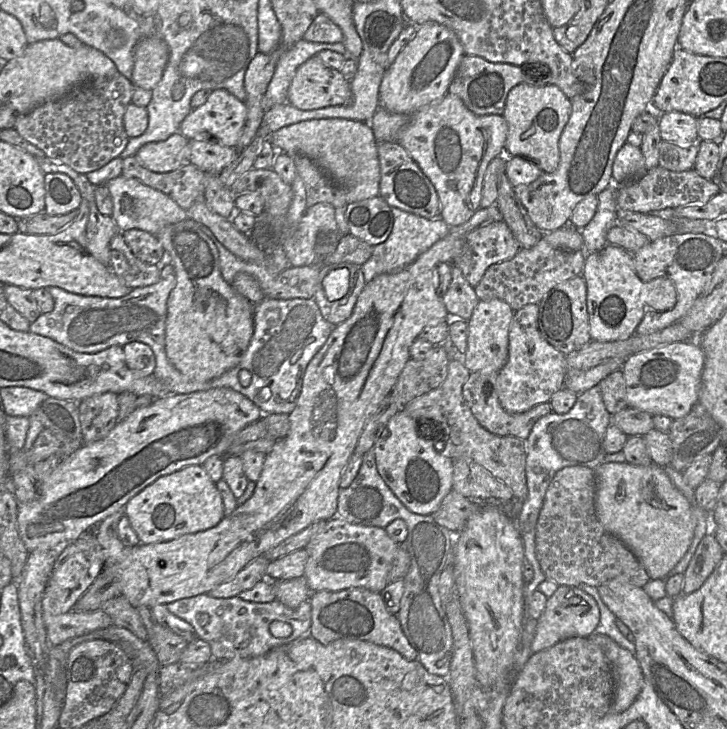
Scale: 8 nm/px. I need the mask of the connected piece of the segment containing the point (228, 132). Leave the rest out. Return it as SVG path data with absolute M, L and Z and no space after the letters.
M215 89L199 107L192 109L179 127L187 139L209 133L219 145L235 148L247 116L243 101L225 89Z

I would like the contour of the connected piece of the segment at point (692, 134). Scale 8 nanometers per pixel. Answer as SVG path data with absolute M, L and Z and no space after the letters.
M678 111L661 113L658 118L660 137L677 145L697 144L700 141L697 122L698 118L690 114Z

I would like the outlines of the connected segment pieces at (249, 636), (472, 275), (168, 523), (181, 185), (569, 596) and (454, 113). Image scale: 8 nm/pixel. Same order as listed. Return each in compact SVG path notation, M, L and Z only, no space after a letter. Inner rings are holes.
M208 594L183 598L166 605L167 609L177 617L189 623L194 629L197 638L205 640L211 647L212 657L215 660L229 660L235 657L250 658L263 655L275 647L289 644L294 640L306 636L310 632L312 623L311 603L309 600L302 602L297 608L291 609L278 600L268 603L245 601L238 596L230 598L214 598ZM272 622L284 622L292 627L290 636L277 638L270 632Z
M503 220L489 222L478 226L463 237L463 250L454 259L452 265L456 265L468 283L475 287L481 281L489 266L513 258L519 249L518 242Z
M190 465L162 476L132 497L123 514L137 534L140 544L167 542L186 534L215 527L224 517L220 492L203 465Z
M135 156L123 159L122 176L135 178L169 196L183 210L195 202L205 201L205 173L187 164L167 173L156 173L142 167Z
M560 585L548 598L542 615L537 619L534 639L531 644L533 653L550 648L570 637L588 637L596 633L600 622L600 609L595 599L577 586Z
M446 93L442 99L435 103L423 106L412 113L410 117L410 121L399 131L397 143L399 143L408 152L410 157L417 163L419 168L434 186L440 202L440 218L444 220L449 227L456 227L466 223L480 208L484 175L489 163L495 157L505 155L505 141L508 133L508 125L506 120L502 115L476 115L465 106L463 101L458 96L451 93Z

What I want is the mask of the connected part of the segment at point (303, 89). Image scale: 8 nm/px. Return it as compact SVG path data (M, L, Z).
M318 57L297 68L287 92L287 103L304 111L347 105L350 100L350 82Z

